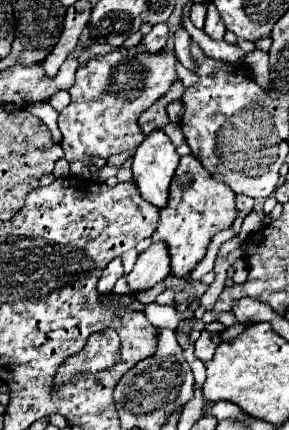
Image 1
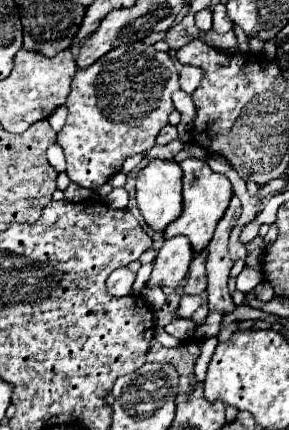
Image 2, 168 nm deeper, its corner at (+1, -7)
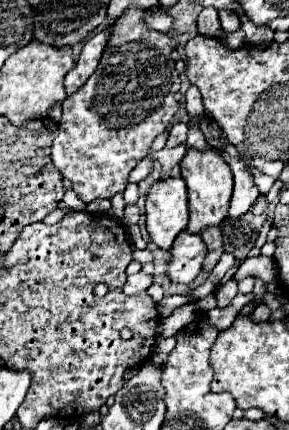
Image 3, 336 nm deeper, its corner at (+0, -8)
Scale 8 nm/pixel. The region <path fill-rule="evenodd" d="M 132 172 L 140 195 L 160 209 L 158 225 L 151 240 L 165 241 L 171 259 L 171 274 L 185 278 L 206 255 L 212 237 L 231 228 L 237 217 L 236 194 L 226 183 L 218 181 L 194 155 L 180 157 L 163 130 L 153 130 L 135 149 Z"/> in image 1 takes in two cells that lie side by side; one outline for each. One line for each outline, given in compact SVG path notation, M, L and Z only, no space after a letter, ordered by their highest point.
M153 130L135 149L132 172L140 195L159 209L169 202L170 184L179 166L180 156L163 130Z
M194 155L180 158L179 166L170 184L169 202L165 208L160 209L158 225L151 237L153 243L167 242L171 274L175 278L188 277L206 255L212 237L222 230L231 228L237 217L236 196L230 186L211 176Z

